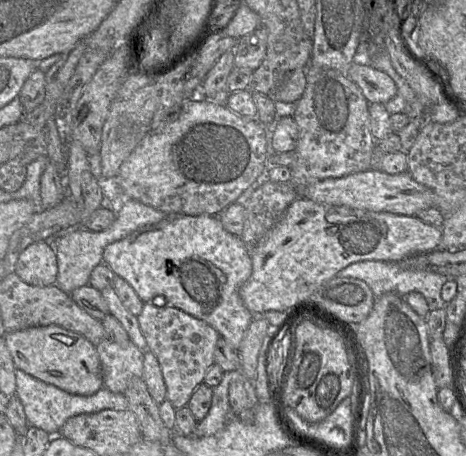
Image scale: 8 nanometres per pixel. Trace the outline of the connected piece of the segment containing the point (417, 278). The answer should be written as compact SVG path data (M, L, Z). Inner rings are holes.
M360 261L350 264L346 268L340 270L336 277L356 278L364 281L370 287L375 297L379 297L386 293L397 293L404 297L408 293L414 291L419 292L424 296L430 311L446 307L446 303L441 298L441 290L442 286L450 278L443 274L429 271L410 271L401 267L398 262Z

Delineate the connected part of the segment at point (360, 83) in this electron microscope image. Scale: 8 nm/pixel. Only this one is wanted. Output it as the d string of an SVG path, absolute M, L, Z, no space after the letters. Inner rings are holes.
M355 60L348 68L347 76L360 88L369 103L384 104L397 94L391 77L368 62Z

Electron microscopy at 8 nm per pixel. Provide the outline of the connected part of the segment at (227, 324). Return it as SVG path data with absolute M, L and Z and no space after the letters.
M167 214L160 222L144 226L127 237L107 245L103 251L102 263L108 265L114 274L127 281L144 303L150 302L156 297L164 297L168 302L168 306L176 307L200 320L203 320L212 326L221 337L231 344L234 349L239 350L243 336L252 321L252 312L244 305L239 295L240 288L246 283L252 274L252 260L250 249L246 246L241 237L227 232L223 228L218 215L190 216L184 214Z

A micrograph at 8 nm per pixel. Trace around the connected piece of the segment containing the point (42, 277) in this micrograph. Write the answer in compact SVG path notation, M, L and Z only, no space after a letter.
M38 241L24 249L16 263L19 278L33 286L56 284L58 264L55 248L50 241Z

